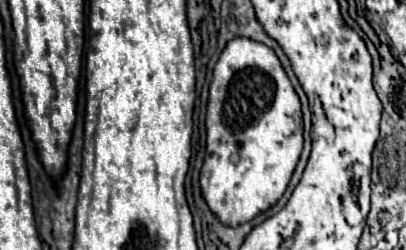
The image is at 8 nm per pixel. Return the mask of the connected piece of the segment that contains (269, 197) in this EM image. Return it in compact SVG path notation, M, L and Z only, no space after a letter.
M233 38L213 68L209 88L207 156L201 170L205 202L227 226L249 222L283 196L301 150L301 100L279 56L251 38Z

